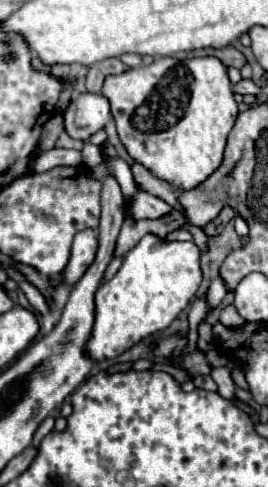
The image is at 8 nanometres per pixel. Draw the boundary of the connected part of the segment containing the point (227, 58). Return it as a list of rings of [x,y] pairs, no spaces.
[[[227,46],[225,50],[217,50],[217,48],[203,48],[203,50],[193,50],[187,54],[187,58],[195,58],[195,56],[215,56],[219,58],[225,66],[235,66],[235,68],[243,68],[245,64],[245,56],[235,50],[233,46]]]

